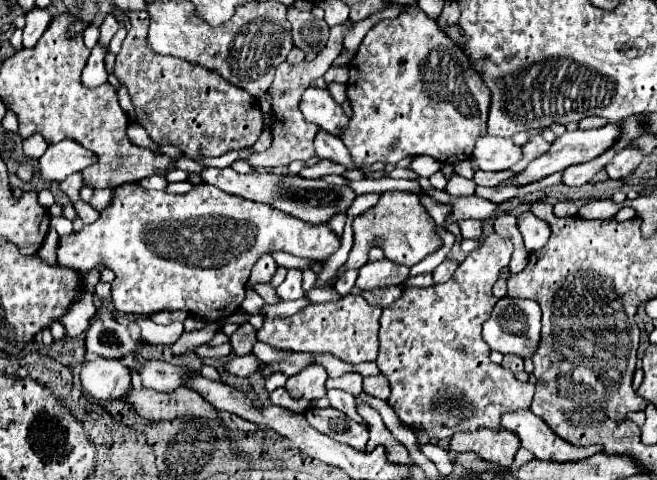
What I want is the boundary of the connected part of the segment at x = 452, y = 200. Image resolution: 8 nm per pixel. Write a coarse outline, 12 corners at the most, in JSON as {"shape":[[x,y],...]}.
{"shape":[[432,191],[440,203],[452,205],[446,223],[496,215],[498,205],[480,197],[452,197]]}

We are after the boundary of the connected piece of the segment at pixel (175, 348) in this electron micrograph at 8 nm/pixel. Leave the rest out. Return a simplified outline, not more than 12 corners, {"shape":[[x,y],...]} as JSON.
{"shape":[[216,323],[200,331],[182,333],[172,345],[180,357],[194,347],[208,343],[218,331]]}

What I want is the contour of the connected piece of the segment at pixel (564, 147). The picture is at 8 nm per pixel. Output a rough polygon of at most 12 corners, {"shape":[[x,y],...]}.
{"shape":[[620,123],[558,137],[508,185],[526,185],[608,151]]}

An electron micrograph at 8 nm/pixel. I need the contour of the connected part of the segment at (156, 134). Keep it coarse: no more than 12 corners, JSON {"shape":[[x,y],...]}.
{"shape":[[146,11],[114,75],[136,121],[188,159],[246,149],[258,99],[192,63],[152,55]]}

